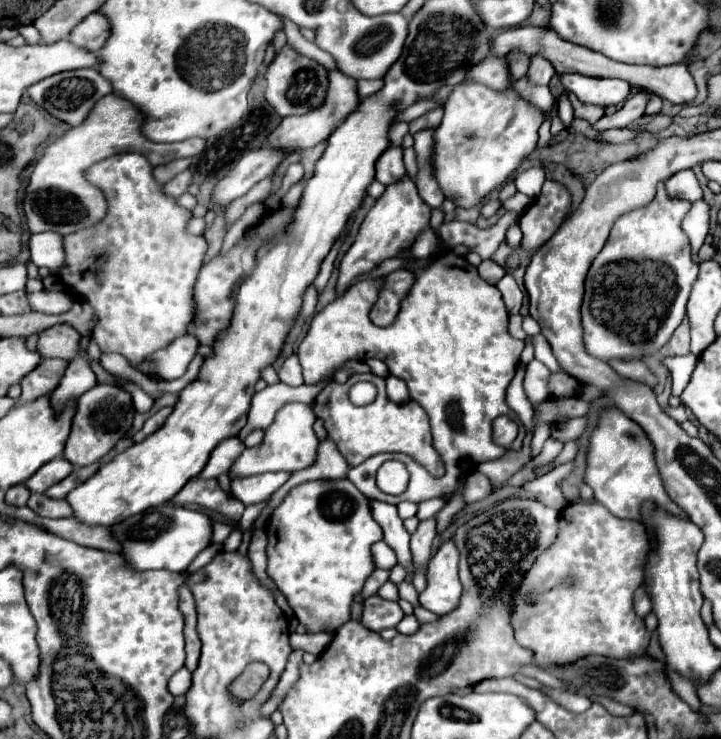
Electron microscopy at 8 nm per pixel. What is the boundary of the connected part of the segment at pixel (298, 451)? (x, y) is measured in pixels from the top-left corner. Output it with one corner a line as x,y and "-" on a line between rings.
286,403
274,417
274,423
264,429
264,439
260,447
248,447
244,453
234,461
230,467
230,477
242,475
258,475
258,473
268,473
268,471
300,471
310,467
316,461
316,449
318,449
318,439
312,431
316,417
312,413
310,405
304,403

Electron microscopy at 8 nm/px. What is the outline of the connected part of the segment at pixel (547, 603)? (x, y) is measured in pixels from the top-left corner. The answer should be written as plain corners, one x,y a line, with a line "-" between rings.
600,503
568,505
560,513
560,527
554,543
536,557
534,565
524,573
522,583
512,595
512,627
516,641
534,651
540,667
552,663
564,665
590,653
604,657
644,655
650,633
644,627
644,621
634,613
632,597
642,585
642,563
646,551
648,537
642,523
620,519

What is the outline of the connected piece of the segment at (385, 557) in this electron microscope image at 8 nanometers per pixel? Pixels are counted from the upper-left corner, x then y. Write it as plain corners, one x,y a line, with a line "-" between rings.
374,543
372,557
374,557
374,565
378,569
392,569
396,565
396,555
386,543

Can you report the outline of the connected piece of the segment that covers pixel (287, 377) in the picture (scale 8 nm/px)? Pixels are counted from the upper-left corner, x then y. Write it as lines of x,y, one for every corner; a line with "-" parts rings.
292,353
292,355
284,361
284,365
282,365
282,369
278,371
278,375
280,375
280,381
282,381
282,383
292,385
292,387
298,387
298,385
304,383
304,379
302,379
302,375
300,375
300,363
298,363
296,353

